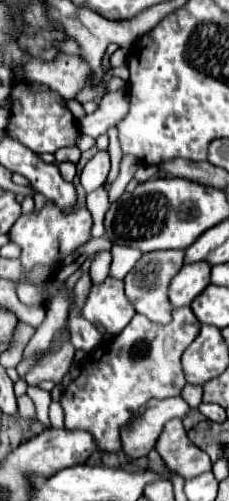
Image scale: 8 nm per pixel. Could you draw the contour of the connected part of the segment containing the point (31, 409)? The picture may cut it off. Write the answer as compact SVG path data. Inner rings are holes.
M27 394L19 398L19 416L23 416L23 418L33 418L35 416L35 406L33 406L33 402Z

